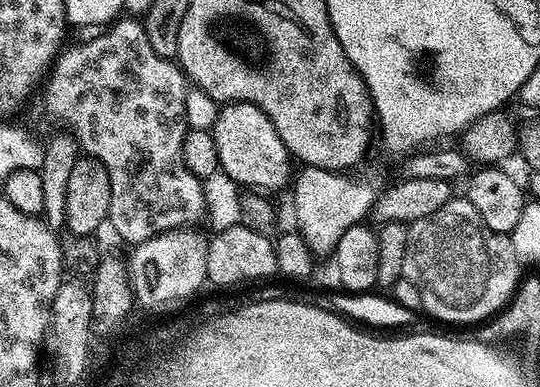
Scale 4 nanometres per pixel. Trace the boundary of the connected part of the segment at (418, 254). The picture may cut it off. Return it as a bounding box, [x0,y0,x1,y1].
[403,196,521,325]

